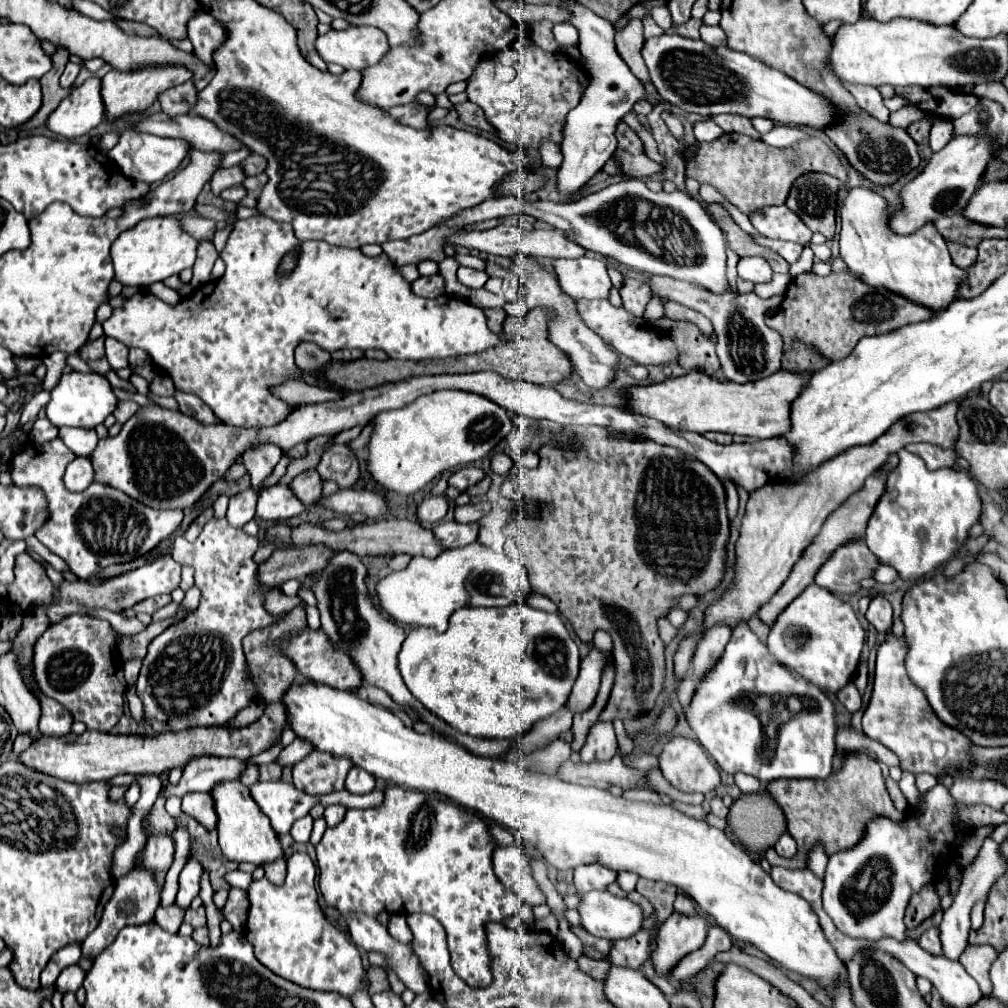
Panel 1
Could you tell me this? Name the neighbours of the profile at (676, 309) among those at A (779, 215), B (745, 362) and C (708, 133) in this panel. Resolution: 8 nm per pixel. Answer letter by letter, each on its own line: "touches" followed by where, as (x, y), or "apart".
A: apart
B: touches (695, 310)
C: apart

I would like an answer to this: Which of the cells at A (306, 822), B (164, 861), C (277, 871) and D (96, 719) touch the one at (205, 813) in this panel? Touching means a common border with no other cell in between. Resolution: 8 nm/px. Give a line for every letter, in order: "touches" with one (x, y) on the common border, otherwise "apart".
A: apart
B: apart
C: apart
D: apart

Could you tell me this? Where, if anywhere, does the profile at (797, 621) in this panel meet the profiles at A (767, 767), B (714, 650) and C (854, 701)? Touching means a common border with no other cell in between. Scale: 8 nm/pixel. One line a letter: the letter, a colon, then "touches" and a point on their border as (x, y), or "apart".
A: touches (794, 671)
B: apart
C: touches (843, 687)

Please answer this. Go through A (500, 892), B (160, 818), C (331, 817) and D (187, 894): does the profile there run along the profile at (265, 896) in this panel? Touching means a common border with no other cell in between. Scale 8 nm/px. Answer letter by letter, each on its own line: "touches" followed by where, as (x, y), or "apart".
A: touches (353, 942)
B: apart
C: apart
D: apart

